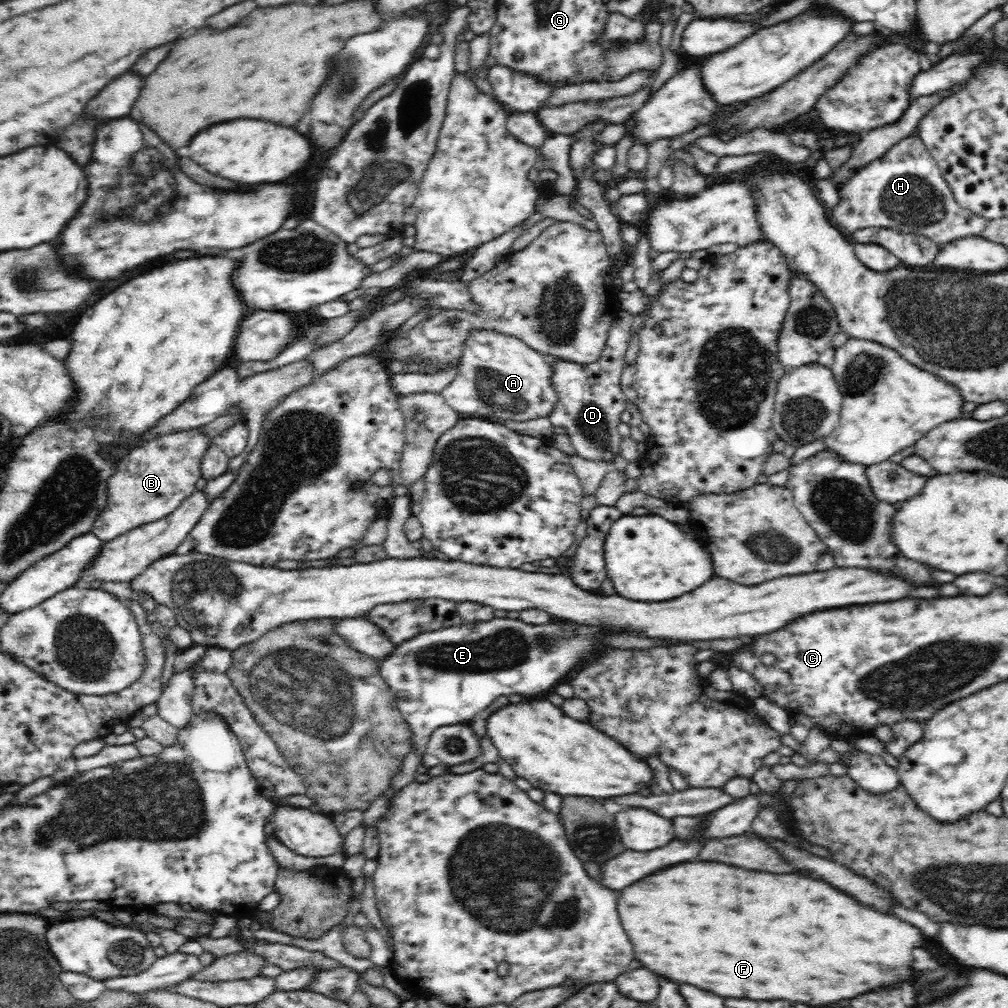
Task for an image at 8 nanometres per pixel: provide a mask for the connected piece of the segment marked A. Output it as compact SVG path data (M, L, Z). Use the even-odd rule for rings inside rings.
M468 330L461 350L461 363L455 379L441 390L446 402L461 417L491 418L500 422L526 422L546 417L556 406L558 395L552 389L549 357L523 340L497 330Z

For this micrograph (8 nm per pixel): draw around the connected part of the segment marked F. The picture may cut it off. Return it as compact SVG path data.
M684 862L650 874L620 892L617 912L644 968L724 998L792 1000L810 1006L856 998L896 980L908 980L912 950L926 946L926 938L912 924L862 906L826 881L742 870L720 862Z

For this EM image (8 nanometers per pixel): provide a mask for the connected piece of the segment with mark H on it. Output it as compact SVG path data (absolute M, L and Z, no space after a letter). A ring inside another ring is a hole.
M916 134L907 136L892 146L885 154L857 172L839 188L839 200L832 208L832 223L846 228L848 232L860 228L882 228L896 230L904 234L915 234L943 245L961 238L976 237L987 226L984 218L979 218L954 200L953 193L942 177L936 160L930 155L928 147L921 142Z

